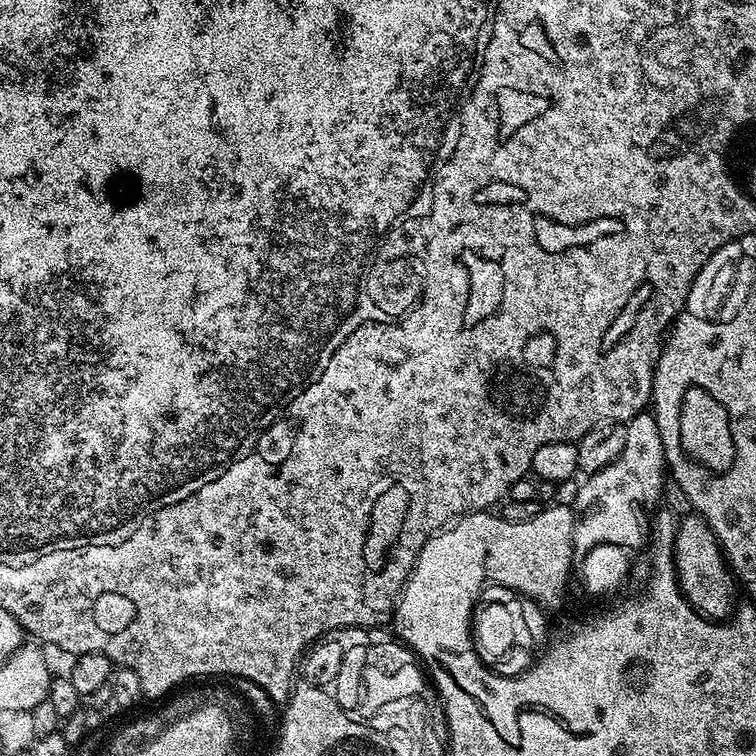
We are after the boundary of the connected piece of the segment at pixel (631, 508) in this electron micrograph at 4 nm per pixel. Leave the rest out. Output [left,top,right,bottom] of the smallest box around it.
[573,411,666,554]

